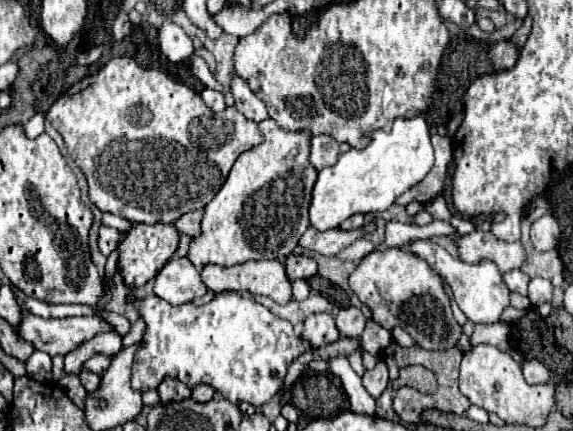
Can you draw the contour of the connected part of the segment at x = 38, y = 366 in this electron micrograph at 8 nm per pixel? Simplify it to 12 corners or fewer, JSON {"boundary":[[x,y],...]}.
{"boundary":[[33,351],[25,361],[27,375],[39,383],[51,381],[51,357]]}

